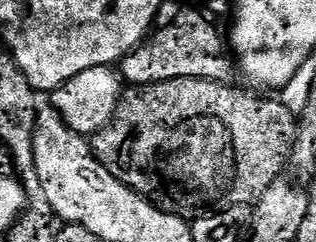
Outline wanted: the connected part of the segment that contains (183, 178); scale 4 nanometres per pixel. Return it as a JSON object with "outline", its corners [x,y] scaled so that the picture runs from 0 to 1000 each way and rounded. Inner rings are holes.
{"outline":[[[551,322],[538,339],[396,360],[348,508],[288,566],[291,624],[361,736],[544,893],[617,901],[715,860],[807,847],[861,756],[889,740],[886,707],[915,690],[943,483],[880,405],[832,413],[744,364],[639,322]]]}

